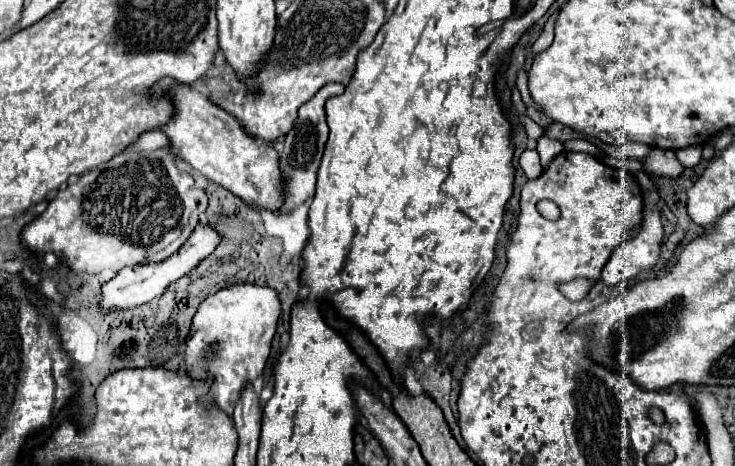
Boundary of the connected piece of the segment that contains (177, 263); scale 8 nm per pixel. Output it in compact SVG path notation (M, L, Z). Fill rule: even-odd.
M200 223L196 227L196 231L190 235L190 239L186 239L186 243L170 257L166 257L164 261L158 261L158 263L148 263L148 265L138 265L138 267L132 267L132 269L122 269L114 279L110 279L104 287L102 287L102 307L104 311L116 307L120 311L126 311L126 309L132 309L136 305L142 305L142 303L148 303L152 301L154 297L160 297L164 293L164 289L174 283L176 279L184 277L188 271L192 271L204 257L208 257L216 245L220 243L220 235L218 231L214 231L214 227L208 227L204 223Z

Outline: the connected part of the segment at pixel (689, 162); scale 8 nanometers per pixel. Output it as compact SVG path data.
M700 147L678 149L678 151L676 151L676 157L678 157L678 161L680 161L684 167L694 167L694 165L698 165L700 159L702 159L702 149L700 149Z

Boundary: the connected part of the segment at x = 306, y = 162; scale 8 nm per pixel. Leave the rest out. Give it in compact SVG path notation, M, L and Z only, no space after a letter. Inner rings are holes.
M326 83L310 101L306 101L300 111L298 111L298 123L296 127L286 135L284 141L284 149L280 155L280 169L282 175L286 177L286 199L282 205L284 213L294 211L302 201L306 201L316 187L316 173L320 167L320 159L328 141L328 125L326 125L326 111L324 111L324 103L328 101L328 97L340 95L344 91L342 83Z

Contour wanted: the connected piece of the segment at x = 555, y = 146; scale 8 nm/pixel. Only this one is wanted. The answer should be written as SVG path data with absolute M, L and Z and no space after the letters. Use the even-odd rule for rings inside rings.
M542 135L540 139L538 139L538 153L540 153L540 159L542 159L542 167L548 167L548 163L558 155L558 153L562 153L562 143L560 141L556 141L556 139L548 139L546 135Z

